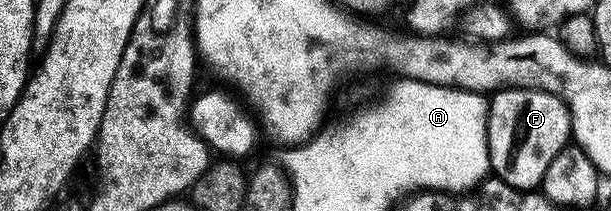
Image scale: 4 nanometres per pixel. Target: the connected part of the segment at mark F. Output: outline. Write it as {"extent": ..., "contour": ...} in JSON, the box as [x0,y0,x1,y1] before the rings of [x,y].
{"extent":[488,88,575,190],"contour":[[[532,88],[532,89],[501,89],[496,91],[488,99],[489,103],[489,165],[492,173],[504,180],[507,184],[511,184],[517,190],[531,190],[540,187],[545,181],[545,173],[547,168],[551,168],[551,160],[555,160],[555,156],[559,156],[559,152],[565,146],[570,145],[571,138],[569,133],[575,130],[573,125],[573,117],[569,115],[569,103],[565,101],[564,97],[560,93],[554,92],[554,94],[548,94],[545,88]]]}

